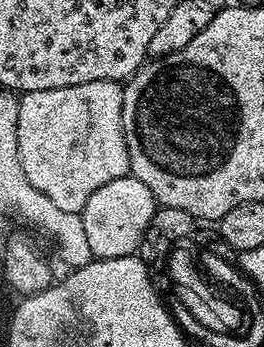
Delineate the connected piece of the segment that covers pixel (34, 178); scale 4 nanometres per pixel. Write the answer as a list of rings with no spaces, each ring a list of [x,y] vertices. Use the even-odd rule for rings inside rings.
[[[95,81],[94,83],[78,83],[70,87],[58,87],[50,91],[30,91],[20,97],[18,107],[17,131],[17,155],[24,168],[24,180],[28,181],[38,191],[45,193],[61,211],[74,211],[79,213],[83,209],[86,199],[98,191],[98,187],[106,187],[106,183],[114,183],[114,179],[122,179],[129,176],[130,159],[128,158],[128,148],[124,138],[124,128],[122,127],[122,109],[124,107],[124,85],[119,81]]]

